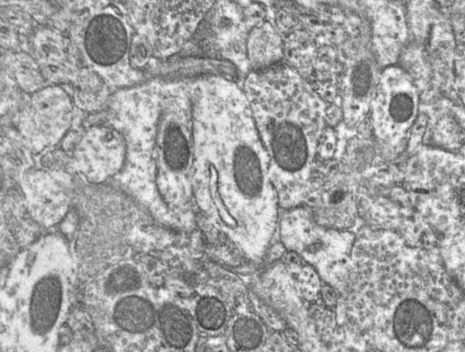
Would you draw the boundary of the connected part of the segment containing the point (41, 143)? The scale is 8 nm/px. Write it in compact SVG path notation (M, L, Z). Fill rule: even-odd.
M47 85L43 89L24 94L23 106L12 115L12 125L20 133L24 145L33 154L59 147L63 136L70 130L73 117L71 97L59 85Z

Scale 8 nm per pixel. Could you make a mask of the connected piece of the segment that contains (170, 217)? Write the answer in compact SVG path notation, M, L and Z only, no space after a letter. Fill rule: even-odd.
M157 77L134 87L113 91L105 106L108 111L106 125L122 134L126 144L123 168L110 182L145 208L156 223L182 236L187 236L197 228L197 210L194 204L191 208L171 209L159 193L156 185L156 136L161 115L165 111L191 114L196 94L196 80L197 77L177 79Z

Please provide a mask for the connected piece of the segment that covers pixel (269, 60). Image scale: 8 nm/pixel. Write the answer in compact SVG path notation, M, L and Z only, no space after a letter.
M268 21L253 27L247 39L247 54L252 69L261 70L283 61L284 38Z

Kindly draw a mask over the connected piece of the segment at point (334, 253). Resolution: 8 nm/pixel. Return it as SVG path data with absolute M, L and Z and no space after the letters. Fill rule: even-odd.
M300 206L290 210L280 210L281 243L287 252L296 252L303 261L313 266L321 281L331 286L339 295L348 298L349 260L356 234L353 231L320 227L314 220L313 208Z

